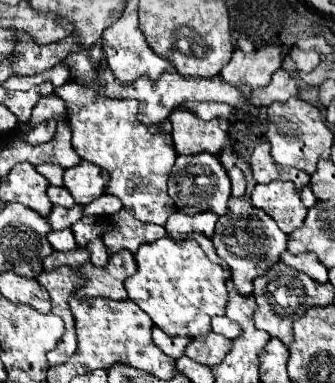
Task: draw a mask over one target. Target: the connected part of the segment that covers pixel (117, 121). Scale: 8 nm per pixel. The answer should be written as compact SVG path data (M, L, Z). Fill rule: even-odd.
M71 80L55 88L55 94L67 104L75 152L83 160L109 172L111 178L105 192L121 198L123 208L133 210L137 220L163 226L167 218L177 212L167 194L167 178L177 158L175 148L163 144L163 134L151 134L147 126L139 124L135 100L105 98Z

